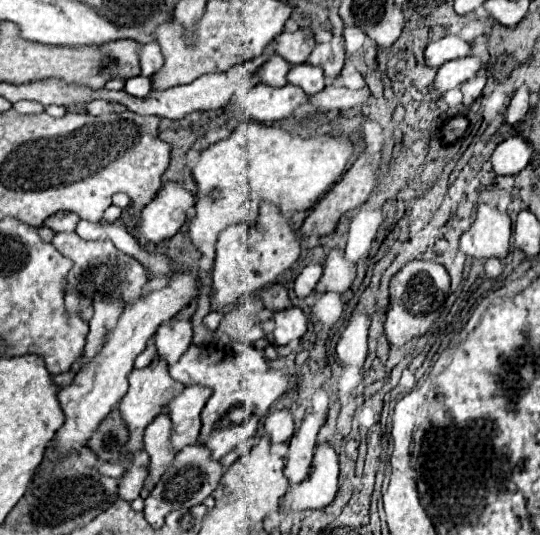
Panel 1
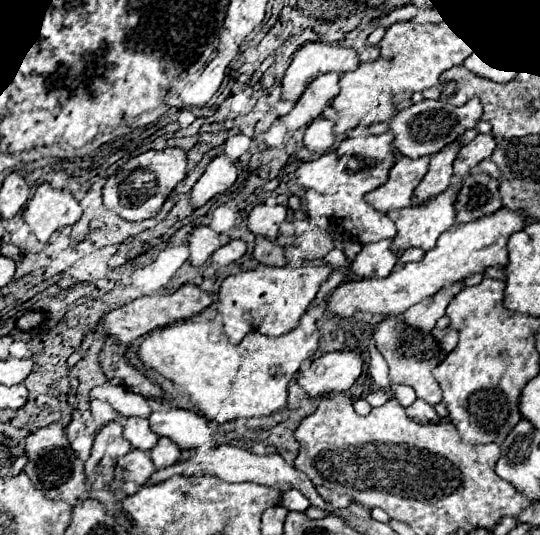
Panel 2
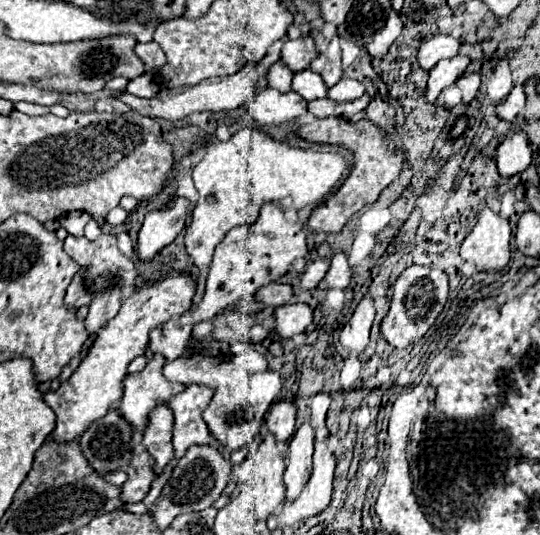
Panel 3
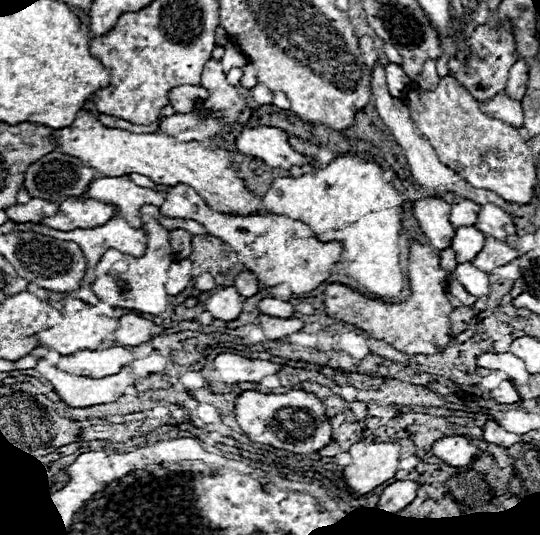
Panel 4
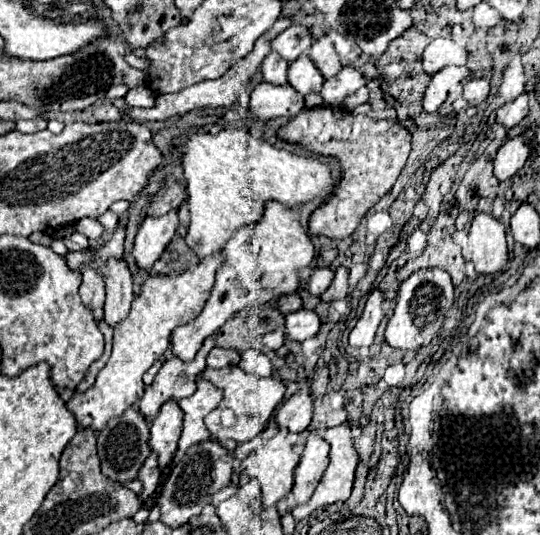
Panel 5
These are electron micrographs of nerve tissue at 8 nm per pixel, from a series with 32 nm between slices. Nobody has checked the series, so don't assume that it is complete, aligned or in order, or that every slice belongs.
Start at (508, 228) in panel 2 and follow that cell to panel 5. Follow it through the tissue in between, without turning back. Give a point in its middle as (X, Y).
(140, 342)

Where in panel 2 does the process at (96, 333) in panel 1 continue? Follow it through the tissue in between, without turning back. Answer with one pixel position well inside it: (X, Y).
(424, 315)

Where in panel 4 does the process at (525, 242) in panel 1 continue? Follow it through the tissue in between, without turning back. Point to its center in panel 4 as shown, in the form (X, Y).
(399, 495)

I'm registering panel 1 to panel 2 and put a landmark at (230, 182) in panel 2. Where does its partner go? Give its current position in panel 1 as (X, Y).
(338, 342)

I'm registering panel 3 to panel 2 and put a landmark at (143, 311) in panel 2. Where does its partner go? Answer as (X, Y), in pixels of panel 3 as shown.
(364, 191)

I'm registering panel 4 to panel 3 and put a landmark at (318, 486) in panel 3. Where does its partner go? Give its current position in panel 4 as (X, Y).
(88, 390)

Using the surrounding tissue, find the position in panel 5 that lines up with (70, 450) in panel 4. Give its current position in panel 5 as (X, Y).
(392, 511)

